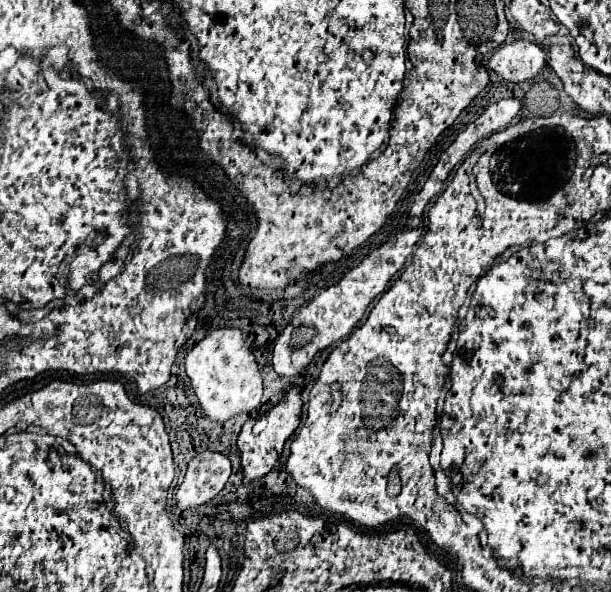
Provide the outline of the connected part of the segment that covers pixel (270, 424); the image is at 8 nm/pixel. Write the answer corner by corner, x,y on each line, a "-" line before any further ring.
290,389
286,399
280,401
274,409
270,409
262,419
254,421
246,421
240,435
238,435
238,449
242,455
242,481
248,483
256,483
260,479
264,479
272,467
276,465
286,439
294,433
294,429
298,427
298,419
300,419
300,409
302,409
302,399
298,395
298,389

